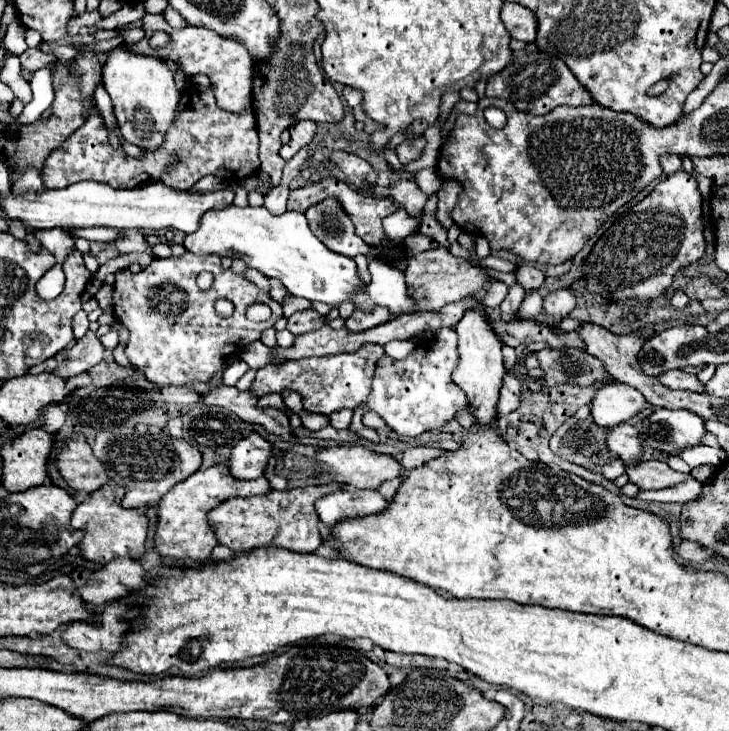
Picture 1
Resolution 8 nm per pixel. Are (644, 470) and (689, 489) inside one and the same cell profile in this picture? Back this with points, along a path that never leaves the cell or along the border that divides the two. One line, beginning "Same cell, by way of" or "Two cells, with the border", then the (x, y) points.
Two cells, with the border (642, 490), (666, 489), (668, 486), (673, 486), (679, 484), (680, 482), (683, 482), (684, 478), (689, 478), (690, 476)

